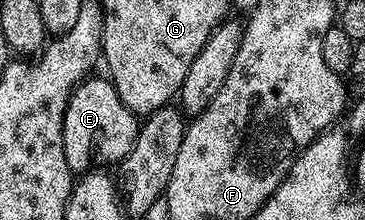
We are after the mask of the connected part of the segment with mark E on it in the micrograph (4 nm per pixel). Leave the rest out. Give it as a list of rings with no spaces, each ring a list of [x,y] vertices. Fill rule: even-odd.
[[[88,76],[74,87],[64,113],[62,144],[66,152],[66,164],[73,172],[104,168],[100,166],[107,162],[119,164],[130,152],[130,148],[134,148],[136,133],[140,131],[137,115],[126,108],[126,104],[122,104],[114,84],[107,77],[94,77]]]

